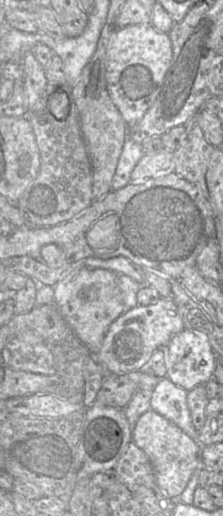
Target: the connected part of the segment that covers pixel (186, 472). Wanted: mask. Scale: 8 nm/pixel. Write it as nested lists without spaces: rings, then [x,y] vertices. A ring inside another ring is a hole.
[[[152,409],[140,416],[132,429],[132,441],[144,451],[155,474],[157,486],[172,500],[186,488],[194,471],[201,466],[202,445],[195,442],[174,423]]]

